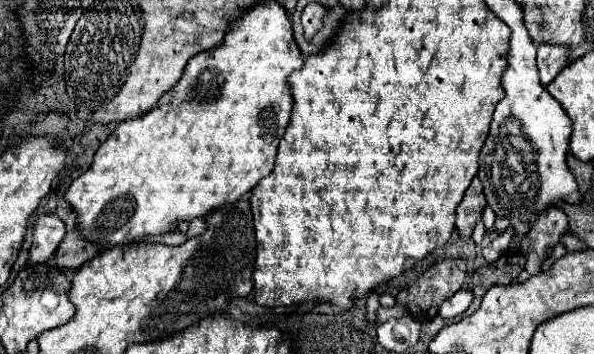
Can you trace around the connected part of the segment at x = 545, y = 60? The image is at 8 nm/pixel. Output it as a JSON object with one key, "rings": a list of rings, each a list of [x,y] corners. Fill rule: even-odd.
{"rings":[[[540,44],[537,47],[537,66],[540,82],[545,87],[568,65],[568,49],[564,45]]]}

